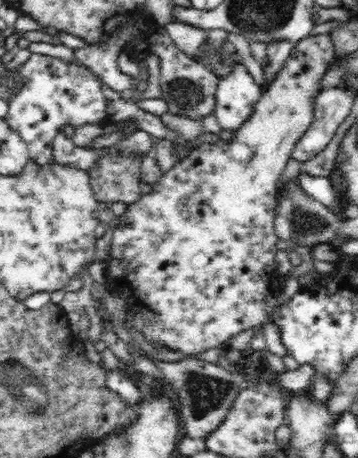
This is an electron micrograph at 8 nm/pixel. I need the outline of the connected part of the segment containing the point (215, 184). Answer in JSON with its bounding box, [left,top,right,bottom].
[106,34,338,354]

